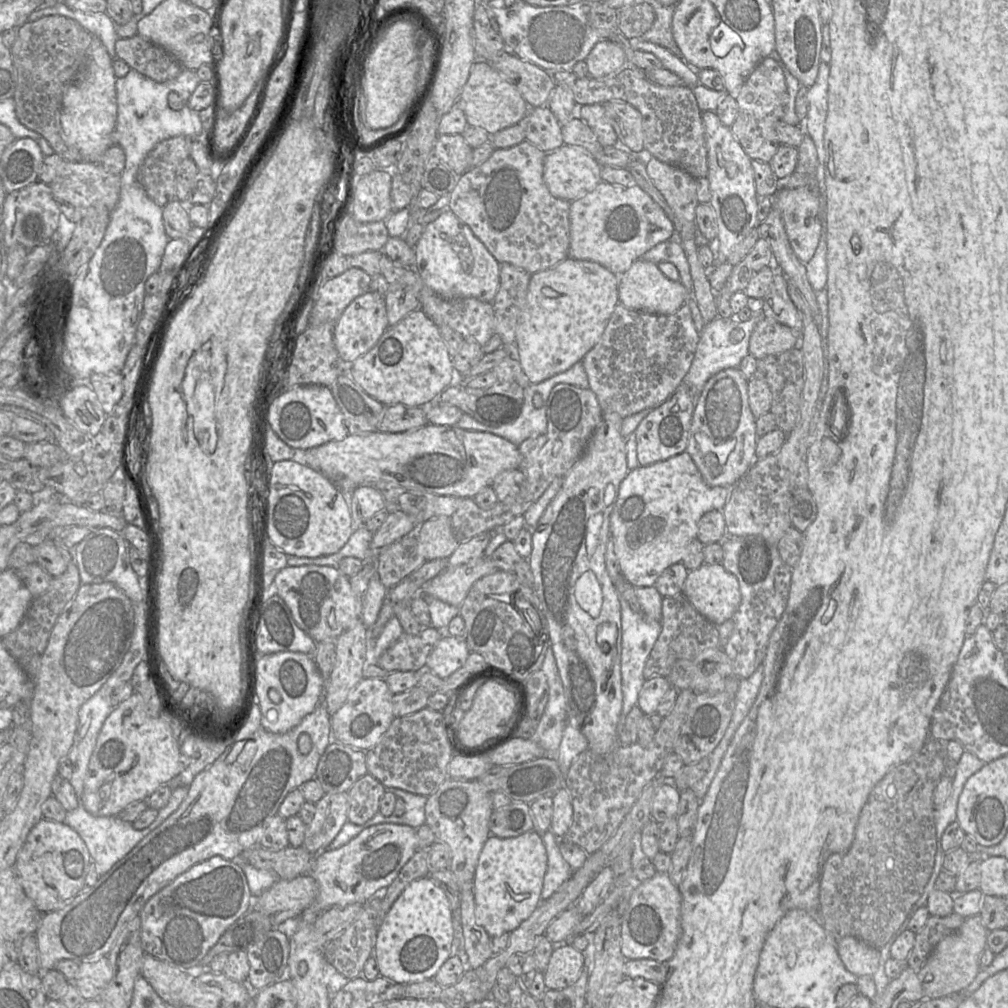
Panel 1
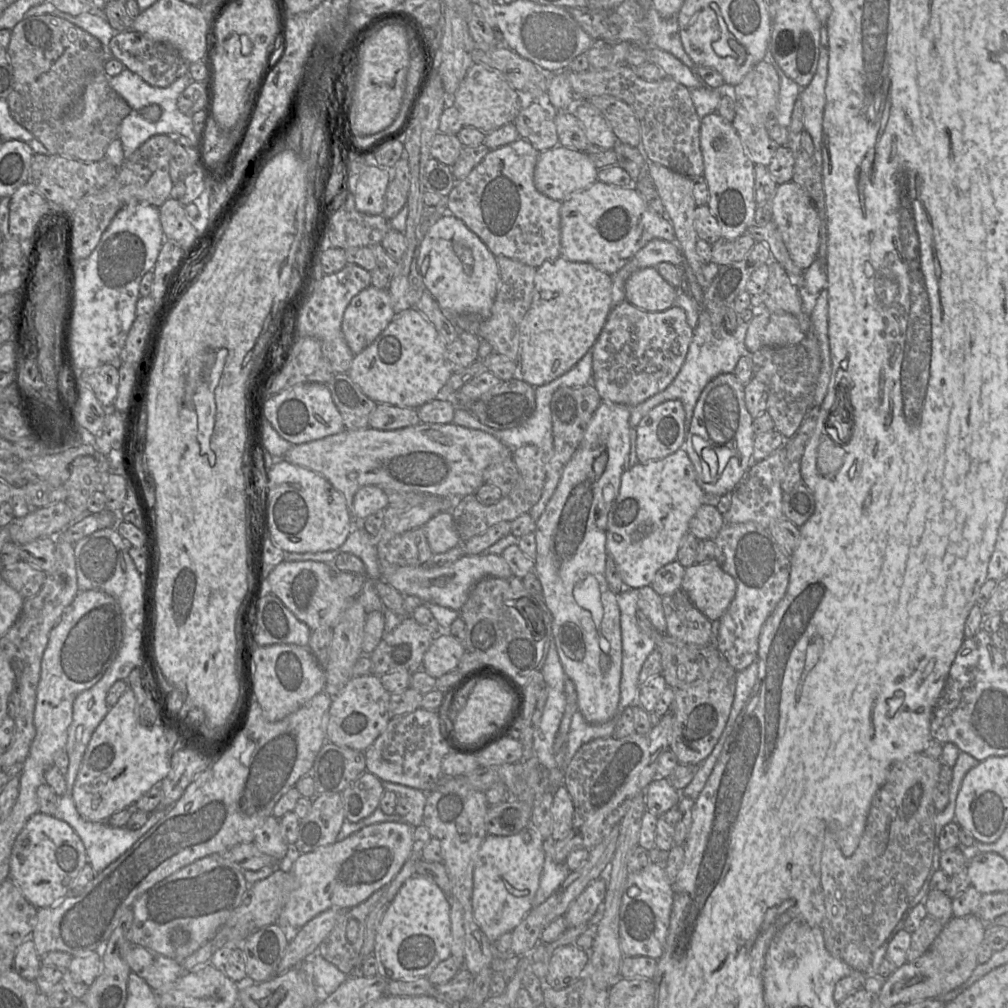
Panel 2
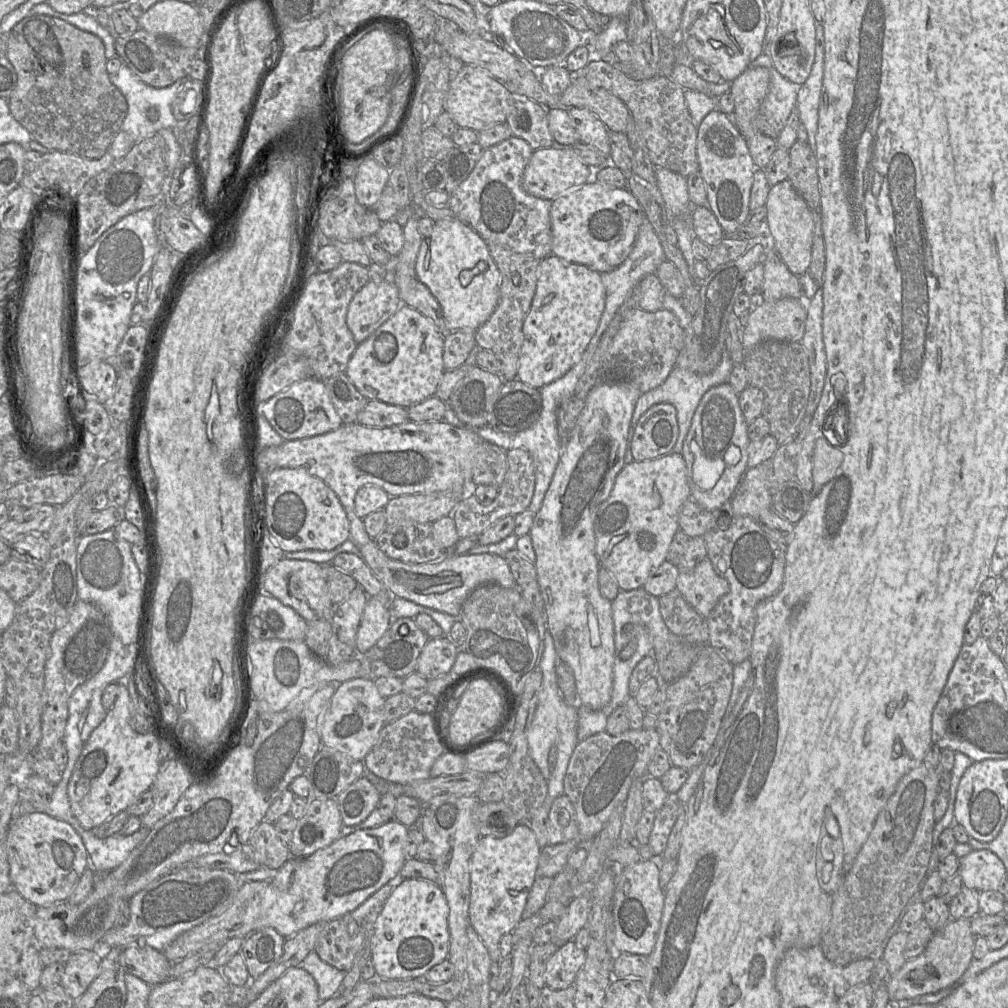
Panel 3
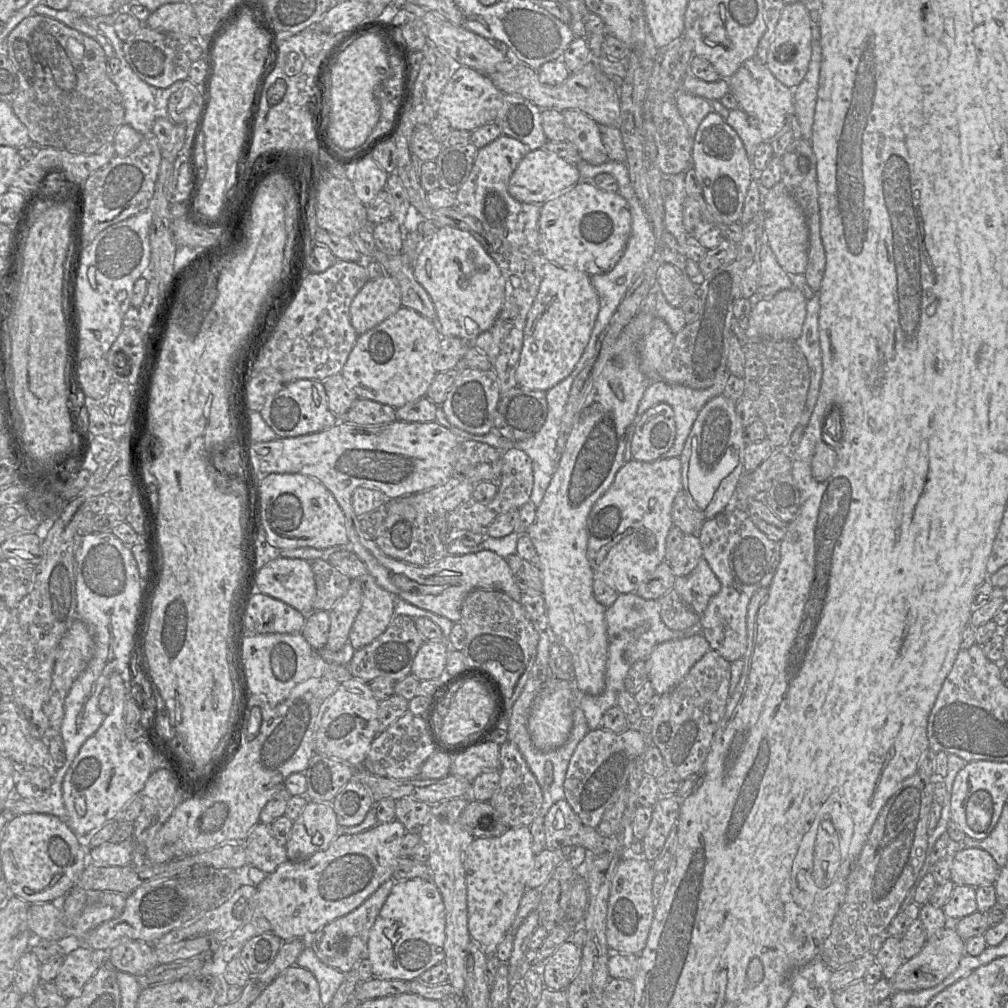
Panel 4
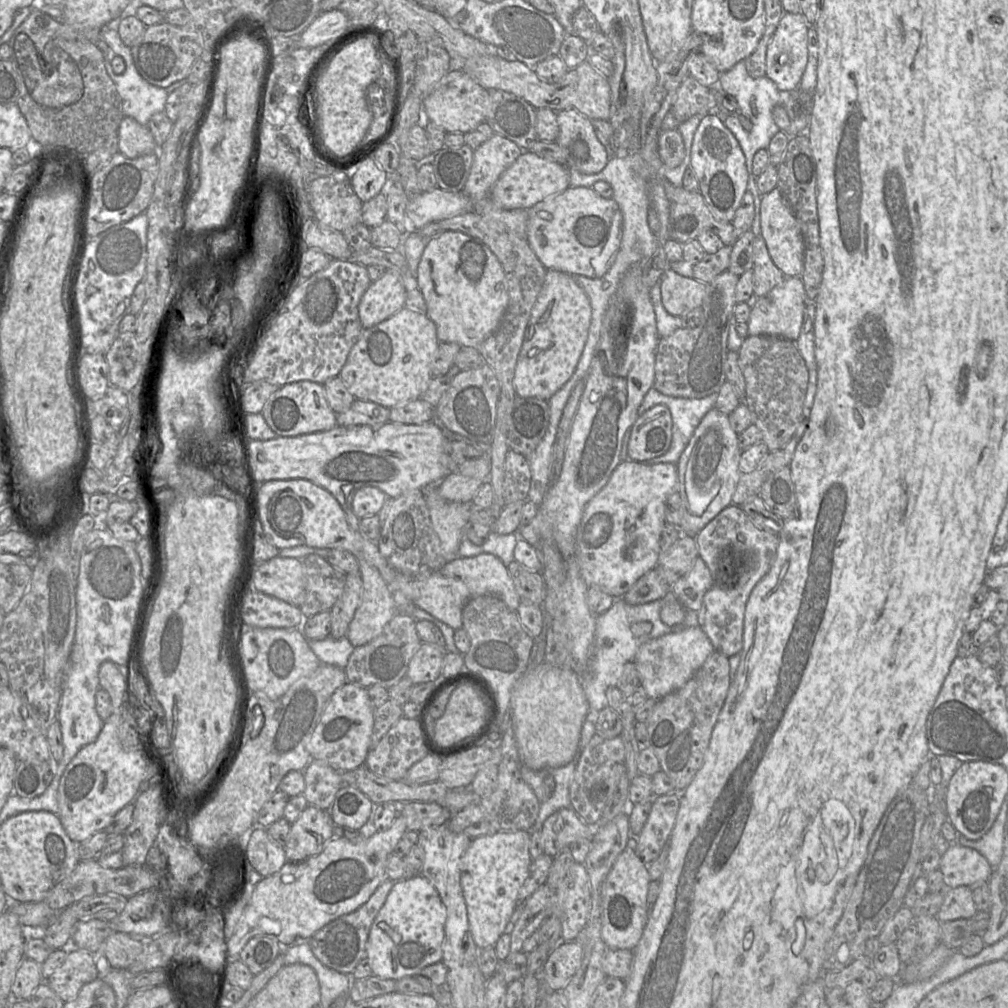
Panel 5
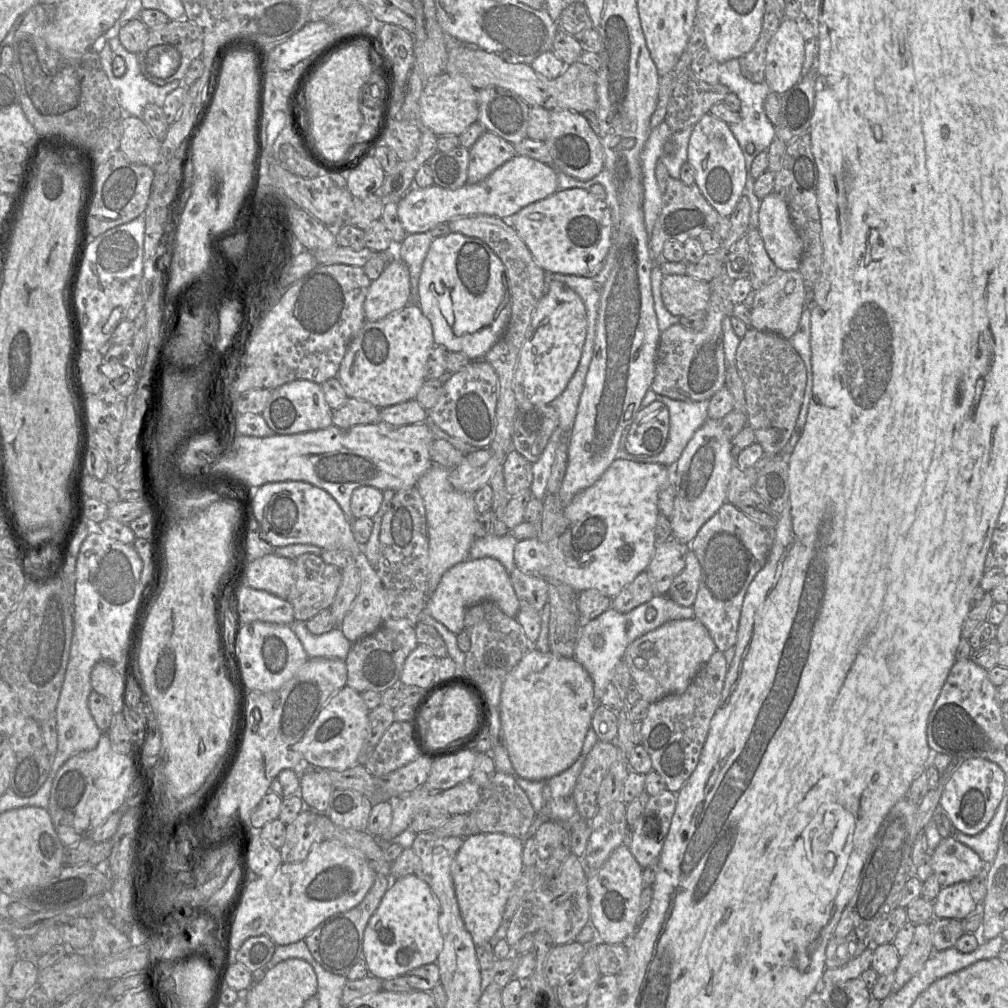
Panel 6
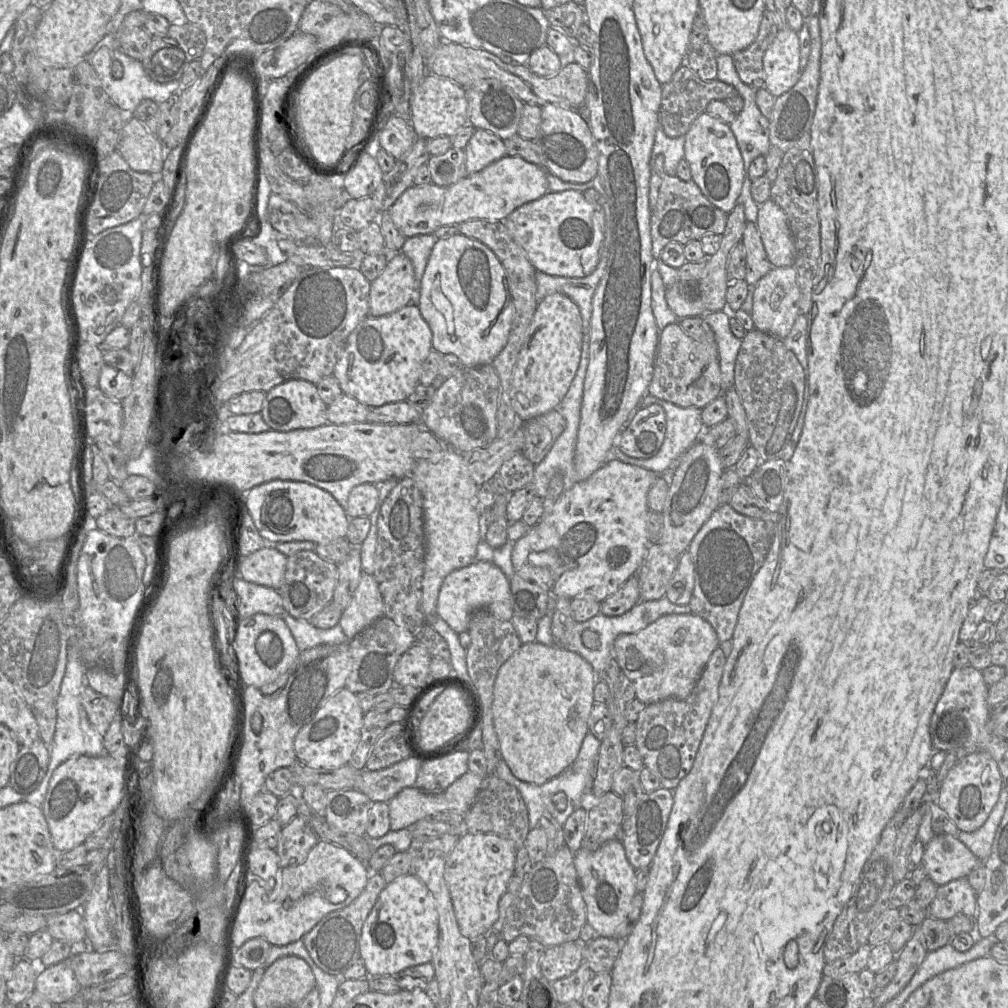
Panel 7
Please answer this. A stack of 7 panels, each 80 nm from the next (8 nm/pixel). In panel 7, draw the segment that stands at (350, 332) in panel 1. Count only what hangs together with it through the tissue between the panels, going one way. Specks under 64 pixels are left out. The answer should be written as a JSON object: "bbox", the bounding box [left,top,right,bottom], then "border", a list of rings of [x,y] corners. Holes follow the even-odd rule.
{"bbox":[369,251,415,316],"border":[[[401,251],[390,253],[386,267],[371,282],[369,316],[385,316],[409,305],[414,286],[415,273],[411,260]]]}

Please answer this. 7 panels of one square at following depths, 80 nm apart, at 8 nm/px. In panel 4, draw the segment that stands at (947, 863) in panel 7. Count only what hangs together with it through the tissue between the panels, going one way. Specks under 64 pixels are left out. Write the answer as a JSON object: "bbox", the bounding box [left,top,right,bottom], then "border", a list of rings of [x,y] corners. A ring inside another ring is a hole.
{"bbox":[951,847,1000,886],"border":[[[965,847],[953,857],[951,881],[956,886],[992,886],[1000,874],[1000,869],[987,851]]]}

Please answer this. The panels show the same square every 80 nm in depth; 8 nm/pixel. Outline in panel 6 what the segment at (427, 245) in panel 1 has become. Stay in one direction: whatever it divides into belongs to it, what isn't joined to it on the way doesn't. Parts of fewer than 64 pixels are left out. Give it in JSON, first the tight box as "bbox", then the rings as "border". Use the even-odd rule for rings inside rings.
{"bbox":[417,232,511,361],"border":[[[457,232],[436,237],[430,244],[419,279],[417,304],[432,325],[436,346],[466,355],[471,361],[484,358],[504,334],[511,315],[511,296],[506,268],[482,240]]]}

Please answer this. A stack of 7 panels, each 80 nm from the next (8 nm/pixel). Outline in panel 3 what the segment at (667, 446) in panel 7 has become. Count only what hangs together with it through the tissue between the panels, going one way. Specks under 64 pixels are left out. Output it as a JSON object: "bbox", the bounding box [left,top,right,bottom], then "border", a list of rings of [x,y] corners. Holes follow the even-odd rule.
{"bbox":[630,349,734,453],"border":[[[725,349],[720,363],[713,371],[708,374],[699,375],[683,368],[674,367],[667,379],[661,385],[640,395],[633,411],[630,427],[635,427],[640,417],[653,405],[659,403],[670,403],[676,409],[679,428],[678,439],[671,453],[682,453],[684,440],[687,436],[693,415],[699,405],[701,398],[710,388],[727,383],[733,366],[734,364],[730,358],[730,355]]]}

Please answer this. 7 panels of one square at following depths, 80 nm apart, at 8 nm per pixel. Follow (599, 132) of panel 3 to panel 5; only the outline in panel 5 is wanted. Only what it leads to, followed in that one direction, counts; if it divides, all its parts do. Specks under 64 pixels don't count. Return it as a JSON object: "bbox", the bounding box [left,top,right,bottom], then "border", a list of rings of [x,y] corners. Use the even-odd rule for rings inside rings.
{"bbox":[555,110,611,174],"border":[[[576,110],[557,112],[559,135],[555,140],[567,151],[565,166],[583,174],[596,174],[607,165],[611,155],[598,140],[592,120]]]}

